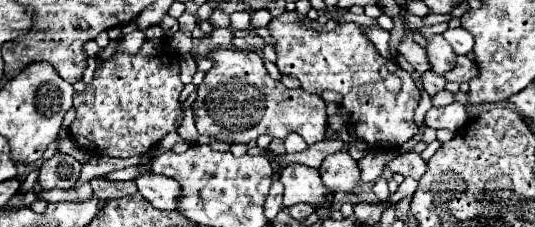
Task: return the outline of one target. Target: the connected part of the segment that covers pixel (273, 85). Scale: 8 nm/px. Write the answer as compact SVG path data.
M219 47L213 49L207 59L213 61L213 67L205 73L193 103L195 125L201 135L227 135L235 143L247 143L247 139L257 139L263 133L285 139L289 131L297 131L309 145L325 139L325 101L301 87L287 89L279 81L271 79L255 51Z

